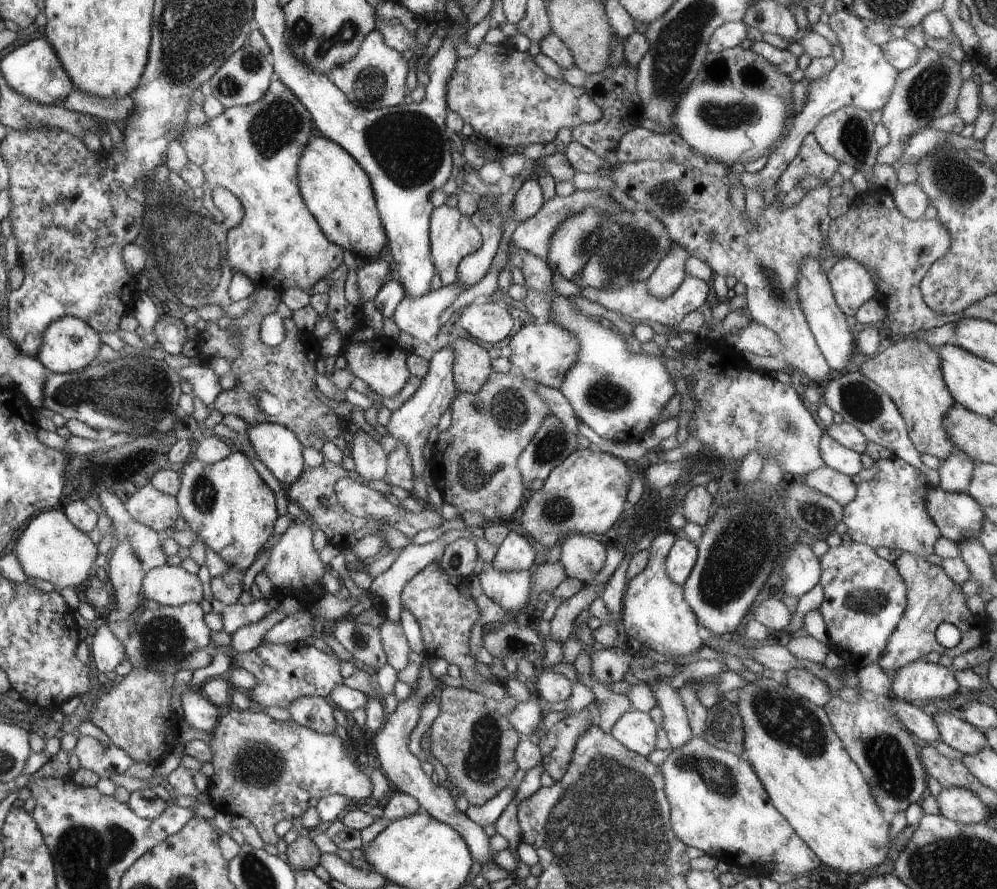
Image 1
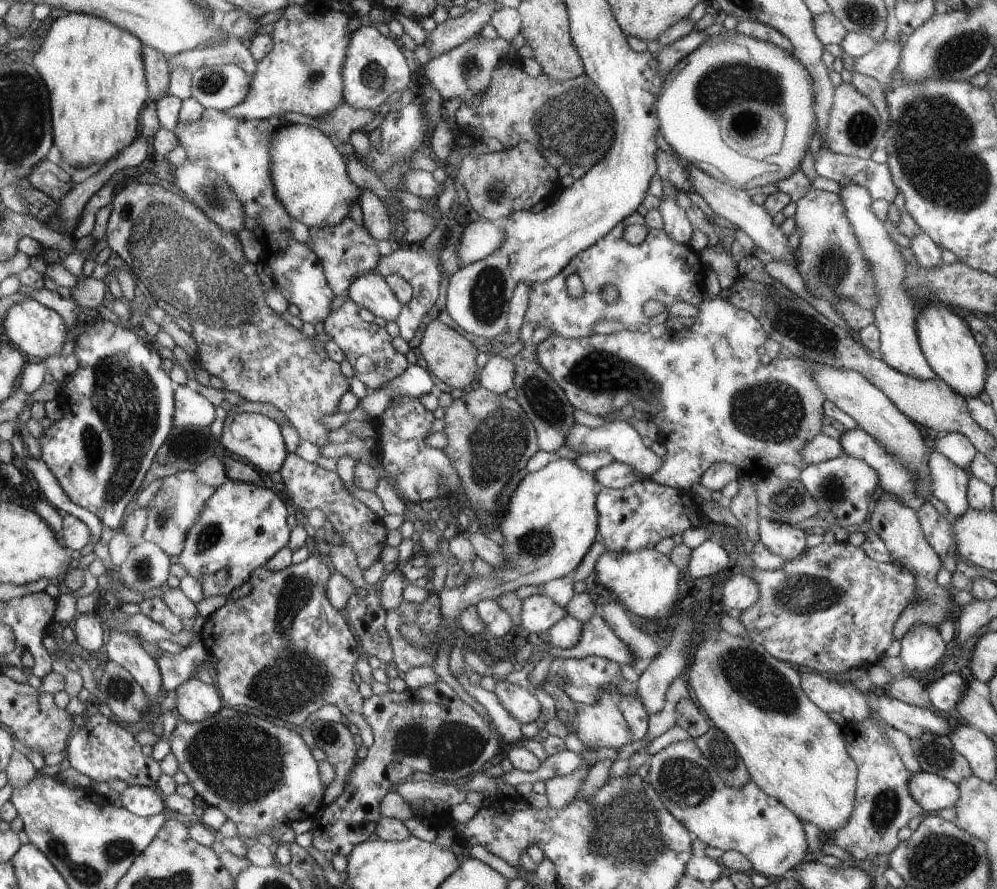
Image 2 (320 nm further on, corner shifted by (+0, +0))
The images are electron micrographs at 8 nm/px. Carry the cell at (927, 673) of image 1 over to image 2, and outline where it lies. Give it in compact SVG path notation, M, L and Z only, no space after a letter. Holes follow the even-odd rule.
M916 623L900 639L901 649L899 656L905 669L918 676L921 672L932 668L947 654L948 648L940 631L934 625Z

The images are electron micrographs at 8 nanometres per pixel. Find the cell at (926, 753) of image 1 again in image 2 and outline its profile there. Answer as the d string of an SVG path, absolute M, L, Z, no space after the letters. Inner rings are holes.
M925 732L914 737L911 745L924 772L941 776L955 785L973 774L968 760L954 748L948 735Z

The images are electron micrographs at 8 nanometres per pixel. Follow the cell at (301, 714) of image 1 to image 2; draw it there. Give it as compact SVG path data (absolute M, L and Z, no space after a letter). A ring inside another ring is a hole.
M319 720L314 722L311 732L316 747L326 754L328 762L332 764L336 773L334 782L325 790L325 803L329 805L342 792L346 776L356 764L358 748L354 744L354 736L341 722Z

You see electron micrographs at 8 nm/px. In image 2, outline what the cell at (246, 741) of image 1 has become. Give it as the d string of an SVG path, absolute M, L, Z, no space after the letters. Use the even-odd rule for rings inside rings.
M227 706L203 721L189 723L179 719L169 740L179 770L188 777L190 786L210 806L220 808L226 818L237 825L239 836L256 838L264 833L271 835L272 826L314 818L316 802L325 798L324 784L318 778L319 762L312 758L312 750L304 740L296 732L274 726L254 715L234 712Z

